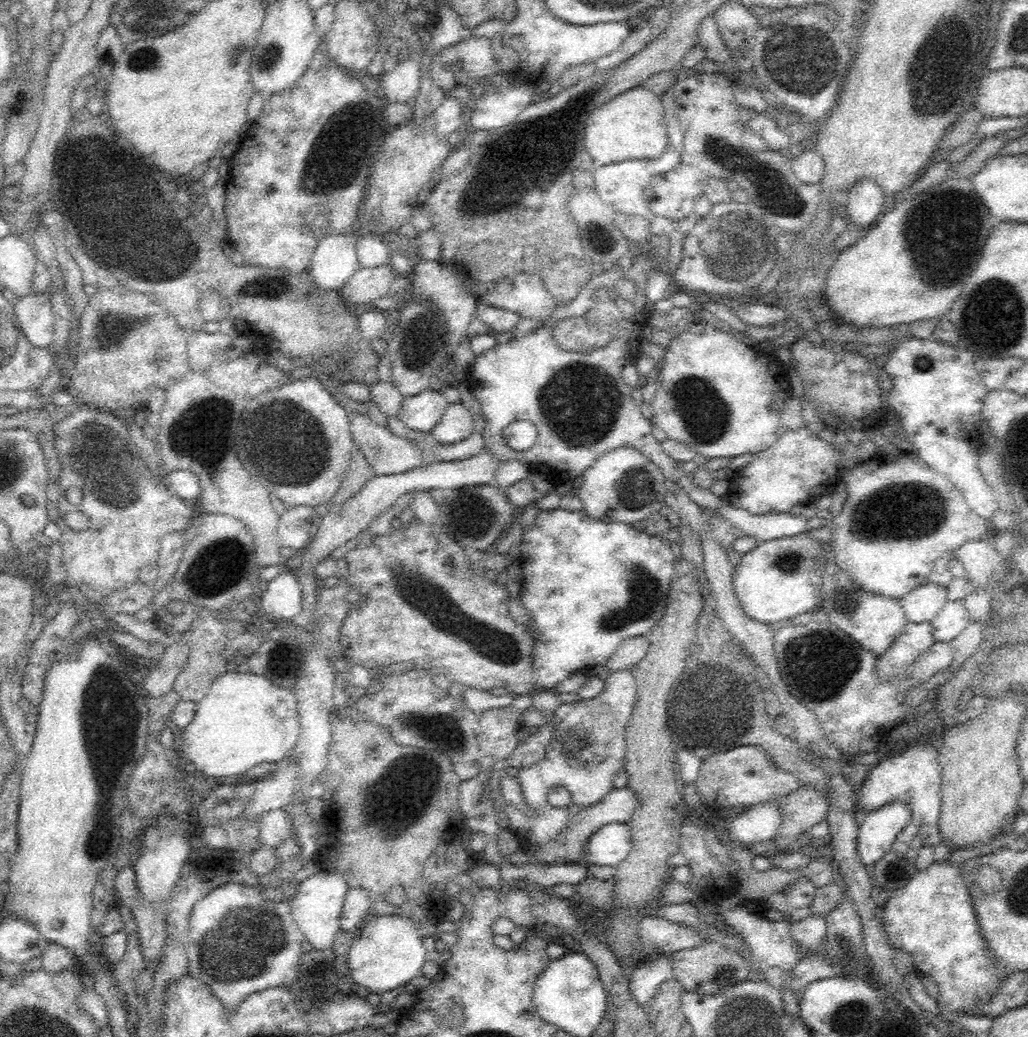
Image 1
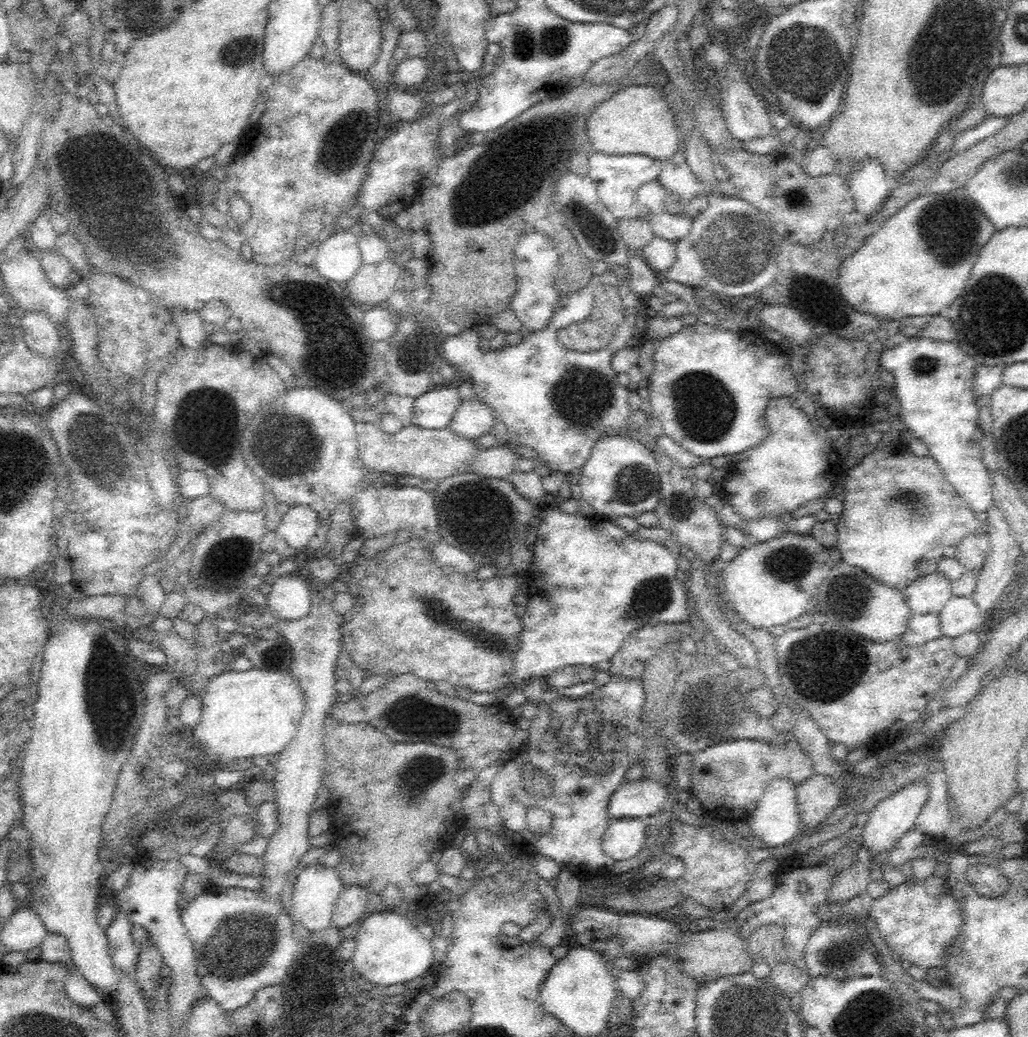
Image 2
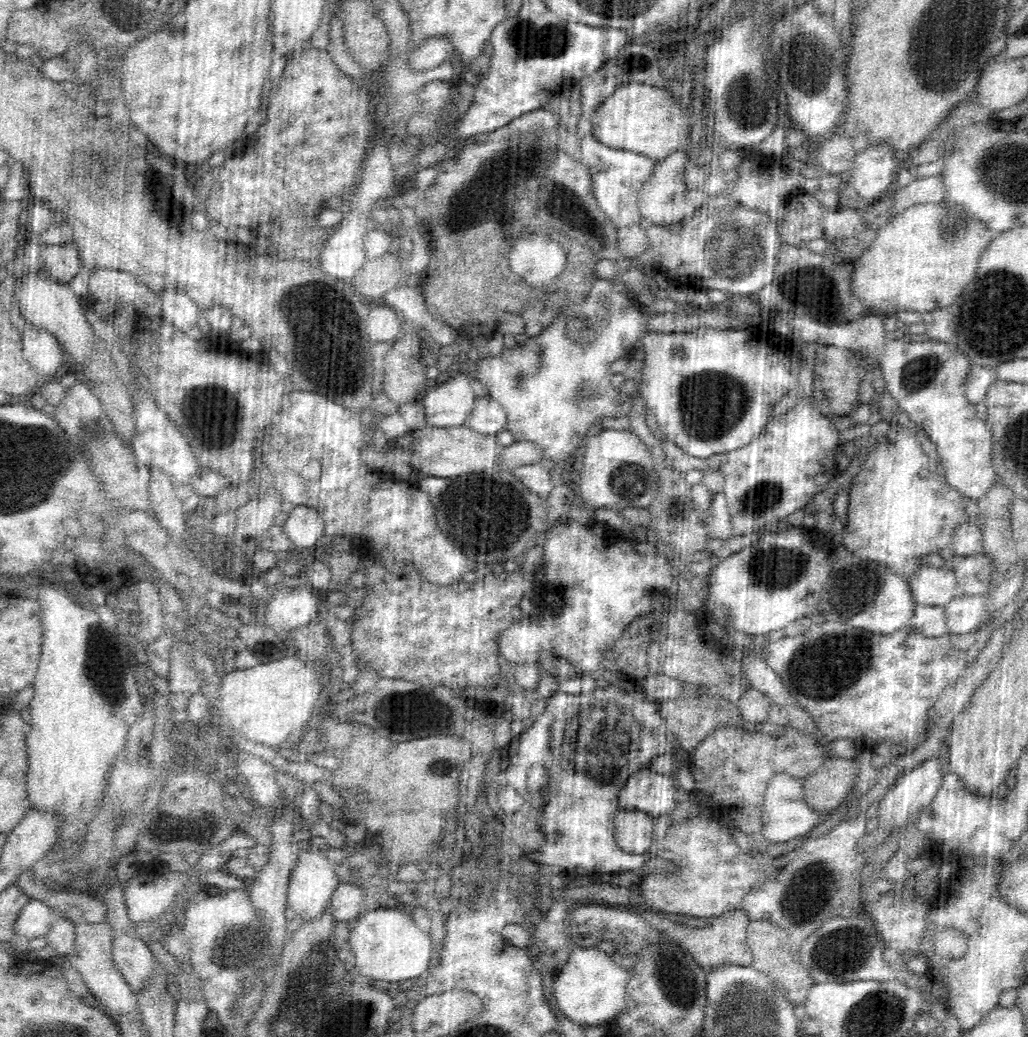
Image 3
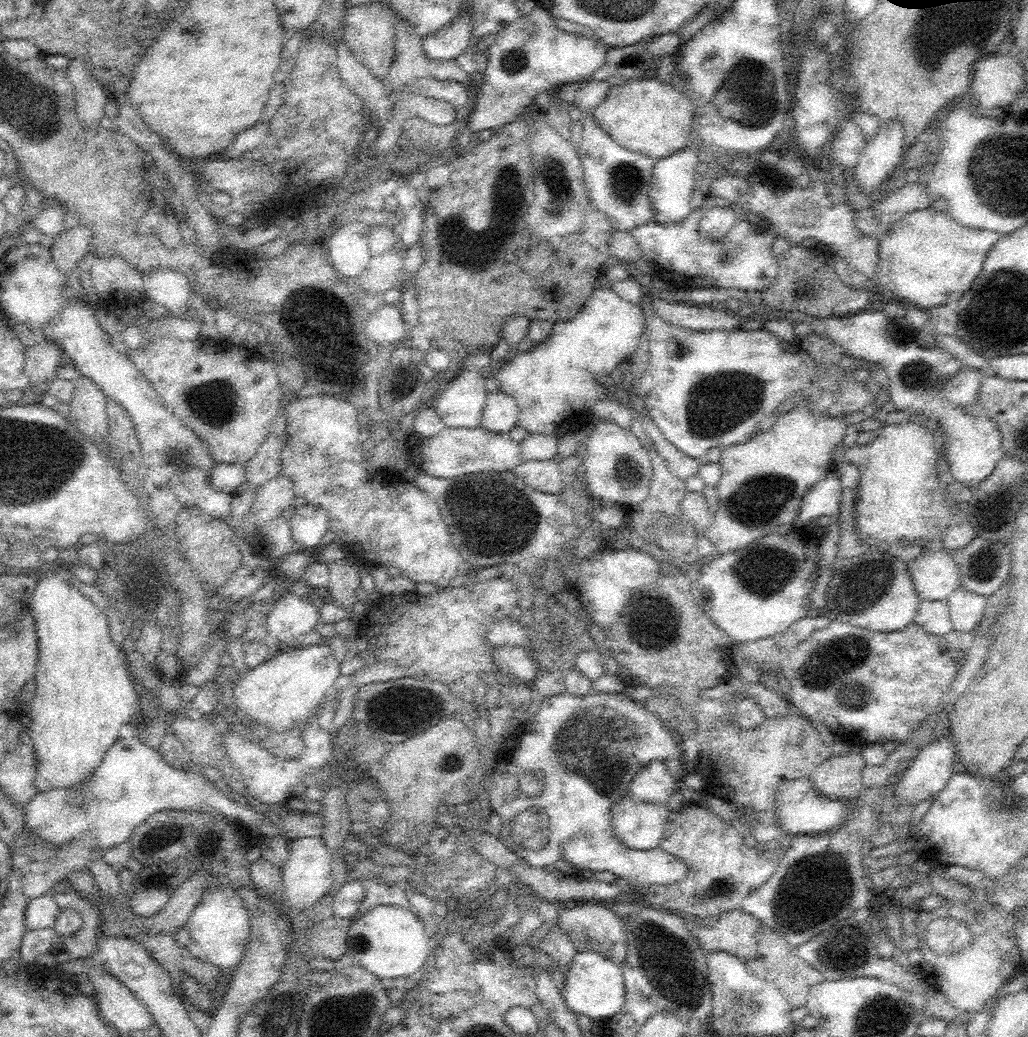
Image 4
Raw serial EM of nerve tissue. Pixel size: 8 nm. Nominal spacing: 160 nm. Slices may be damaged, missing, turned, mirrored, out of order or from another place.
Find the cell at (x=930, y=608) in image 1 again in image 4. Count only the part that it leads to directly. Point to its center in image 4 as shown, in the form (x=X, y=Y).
(x=936, y=575)

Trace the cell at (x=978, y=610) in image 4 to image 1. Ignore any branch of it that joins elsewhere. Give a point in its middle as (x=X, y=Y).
(x=953, y=619)

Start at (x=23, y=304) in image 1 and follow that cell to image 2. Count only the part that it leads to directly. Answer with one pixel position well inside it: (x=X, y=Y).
(x=41, y=335)

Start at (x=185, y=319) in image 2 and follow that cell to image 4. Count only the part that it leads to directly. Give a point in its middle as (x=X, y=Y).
(x=168, y=287)

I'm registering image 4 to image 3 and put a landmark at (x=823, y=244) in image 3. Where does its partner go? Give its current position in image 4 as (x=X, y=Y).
(x=823, y=244)

